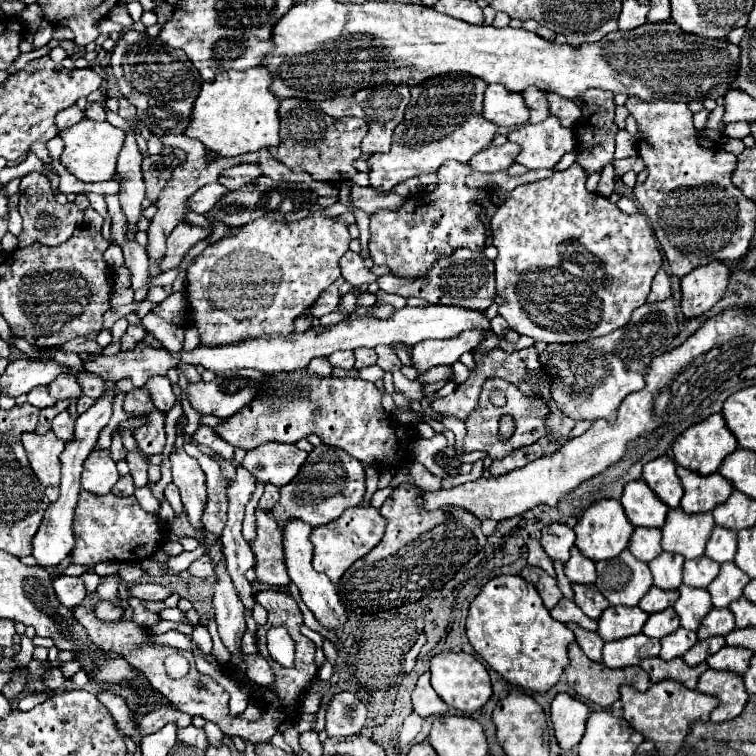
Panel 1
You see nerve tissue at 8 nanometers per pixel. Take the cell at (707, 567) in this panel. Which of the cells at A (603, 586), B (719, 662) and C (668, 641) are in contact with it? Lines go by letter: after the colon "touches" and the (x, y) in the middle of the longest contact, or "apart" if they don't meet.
A: apart
B: apart
C: apart

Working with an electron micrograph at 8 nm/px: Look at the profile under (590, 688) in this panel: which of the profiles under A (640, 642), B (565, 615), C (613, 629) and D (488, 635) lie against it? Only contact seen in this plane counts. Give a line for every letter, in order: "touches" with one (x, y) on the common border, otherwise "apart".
A: touches (618, 667)
B: apart
C: apart
D: touches (567, 656)

